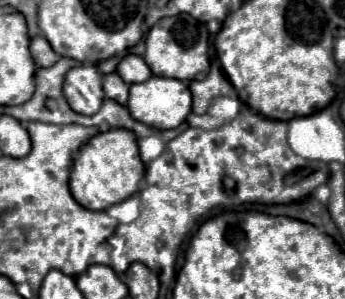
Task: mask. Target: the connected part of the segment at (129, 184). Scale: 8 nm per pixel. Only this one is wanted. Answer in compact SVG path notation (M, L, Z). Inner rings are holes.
M109 129L105 133L99 133L91 137L77 153L69 187L73 197L85 207L85 209L109 209L115 203L121 203L123 199L135 195L141 187L141 179L145 175L145 165L139 157L137 137L127 129Z

